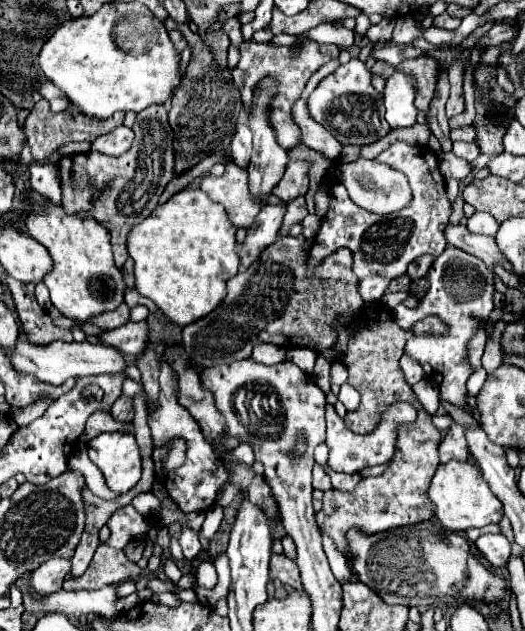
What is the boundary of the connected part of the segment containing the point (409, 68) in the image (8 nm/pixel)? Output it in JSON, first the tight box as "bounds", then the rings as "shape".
{"bounds":[396,56,440,110],"shape":[[[430,56],[404,60],[404,62],[400,62],[396,66],[396,70],[402,70],[404,74],[414,74],[414,84],[416,84],[416,100],[414,100],[414,104],[416,104],[418,110],[428,110],[430,100],[434,98],[438,68],[440,68],[440,64]]]}

